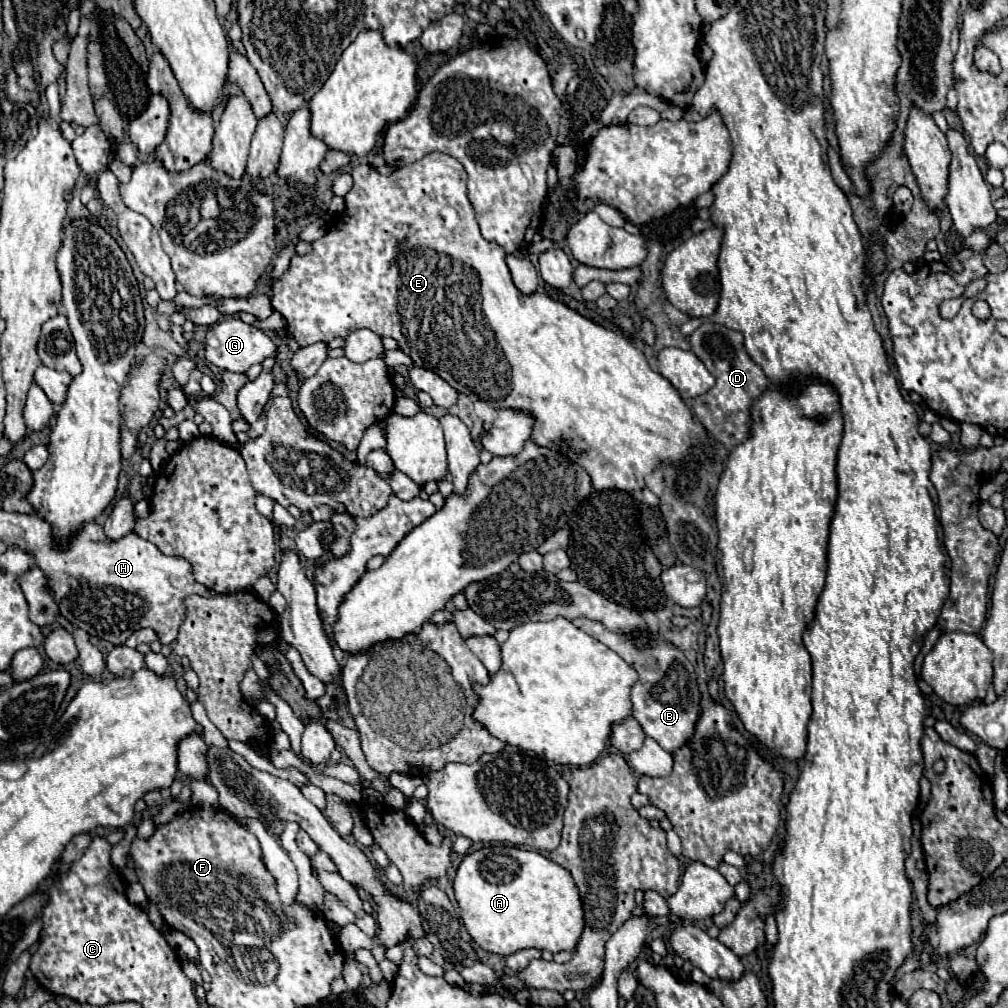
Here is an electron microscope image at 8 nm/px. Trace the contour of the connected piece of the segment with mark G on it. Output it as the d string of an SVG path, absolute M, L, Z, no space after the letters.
M236 316L224 318L222 322L214 324L206 332L206 356L204 358L206 362L218 366L220 370L244 374L252 364L262 364L266 358L276 358L276 356L278 356L278 346L272 342L272 338L260 328L254 328Z

